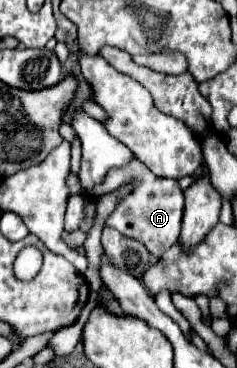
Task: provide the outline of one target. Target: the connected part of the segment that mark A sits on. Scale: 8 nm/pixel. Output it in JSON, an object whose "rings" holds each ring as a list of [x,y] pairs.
{"rings":[[[131,158],[131,162],[123,164],[121,168],[113,168],[107,172],[105,180],[101,184],[97,184],[89,194],[85,192],[85,220],[81,224],[81,232],[83,234],[89,234],[93,222],[95,222],[95,214],[97,214],[97,202],[99,198],[123,188],[131,184],[131,192],[127,196],[123,196],[113,214],[105,220],[105,226],[111,226],[115,230],[119,230],[123,236],[129,236],[129,238],[135,238],[139,242],[143,242],[149,250],[151,256],[159,258],[165,250],[169,250],[177,236],[179,236],[179,230],[181,230],[181,214],[183,214],[183,190],[179,188],[177,180],[173,178],[157,178],[143,162],[139,162],[137,158]]]}

